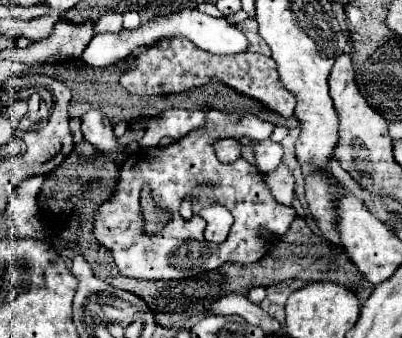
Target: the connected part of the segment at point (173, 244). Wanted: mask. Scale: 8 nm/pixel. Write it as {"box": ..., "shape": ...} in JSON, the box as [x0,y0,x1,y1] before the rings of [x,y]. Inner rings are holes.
{"box":[94,111,296,281],"shape":[[[210,111],[204,127],[190,131],[170,147],[148,147],[130,153],[120,167],[114,195],[98,209],[94,221],[94,235],[100,245],[112,251],[120,275],[148,281],[184,279],[218,269],[224,263],[256,263],[266,253],[266,241],[258,235],[258,231],[266,227],[274,237],[284,235],[296,217],[296,209],[274,199],[266,183],[266,175],[260,173],[256,165],[250,165],[244,159],[230,165],[220,163],[214,153],[214,143],[218,139],[241,137],[261,141],[269,138],[275,127],[274,123],[268,123],[252,113]],[[202,181],[212,183],[212,191],[208,191],[208,195],[200,195],[200,201],[218,201],[234,215],[234,225],[222,245],[204,239],[206,221],[198,213],[194,213],[188,221],[184,221],[178,213],[180,199]],[[144,183],[152,187],[154,201],[172,215],[162,233],[154,237],[140,237],[140,191]],[[162,189],[166,189],[166,193],[162,193]]]}

